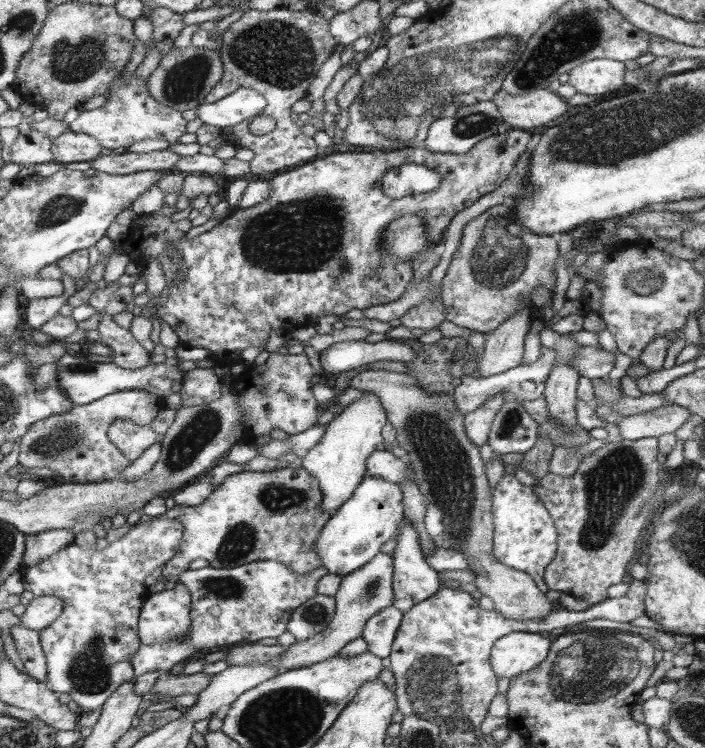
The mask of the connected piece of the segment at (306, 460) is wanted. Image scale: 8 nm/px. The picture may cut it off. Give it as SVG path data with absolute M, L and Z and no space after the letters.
M364 391L358 400L344 407L341 412L326 425L322 441L310 449L302 459L302 467L318 480L323 491L322 507L330 516L336 512L363 483L367 476L367 462L376 452L377 444L384 442L380 431L387 423L387 412L378 396Z

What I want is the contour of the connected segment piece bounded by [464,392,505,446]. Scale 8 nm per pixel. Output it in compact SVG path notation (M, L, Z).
M500 392L486 400L477 410L465 415L467 437L473 443L482 446L488 442L494 418L504 404L504 394Z

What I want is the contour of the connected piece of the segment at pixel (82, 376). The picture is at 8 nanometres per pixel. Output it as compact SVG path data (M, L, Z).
M66 353L56 362L58 364L56 382L59 382L59 386L71 399L73 405L91 404L115 393L134 390L147 391L149 394L165 398L171 394L180 393L180 390L183 389L183 379L186 377L186 373L180 370L180 362L178 357L168 358L162 364L149 363L143 368L128 370L117 366L114 362L108 362L108 364L90 362L90 360L76 358L76 356Z

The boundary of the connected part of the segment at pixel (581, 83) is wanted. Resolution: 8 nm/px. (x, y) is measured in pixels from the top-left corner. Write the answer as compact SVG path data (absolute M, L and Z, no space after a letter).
M592 59L573 68L567 82L582 94L602 95L622 88L625 70L616 59Z

